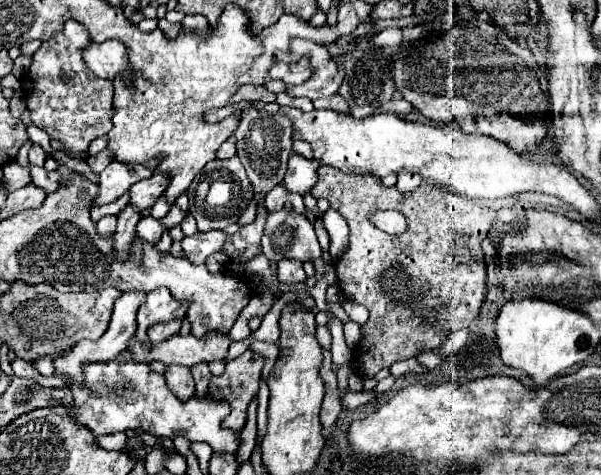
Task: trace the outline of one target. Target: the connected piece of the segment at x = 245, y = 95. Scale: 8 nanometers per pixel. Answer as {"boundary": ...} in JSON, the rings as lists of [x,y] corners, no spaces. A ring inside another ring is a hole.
{"boundary":[[[243,85],[237,89],[237,93],[229,99],[229,103],[241,103],[241,105],[247,105],[247,103],[257,103],[257,101],[274,102],[276,95],[267,91],[265,87],[257,87],[257,85]]]}

